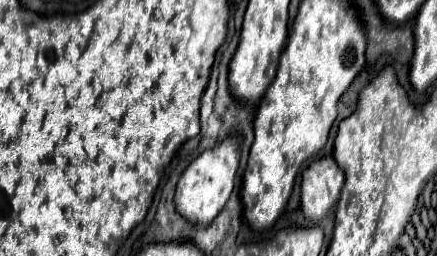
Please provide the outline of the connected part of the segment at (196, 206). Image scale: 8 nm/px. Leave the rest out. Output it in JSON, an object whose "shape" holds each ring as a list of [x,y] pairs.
{"shape":[[[228,138],[220,142],[216,148],[202,152],[196,160],[190,162],[190,166],[184,170],[184,174],[178,180],[176,194],[174,194],[174,204],[176,212],[186,218],[190,224],[196,228],[210,226],[212,220],[220,214],[220,210],[226,206],[226,200],[230,198],[234,190],[234,178],[236,170],[240,164],[240,148],[236,138]]]}

